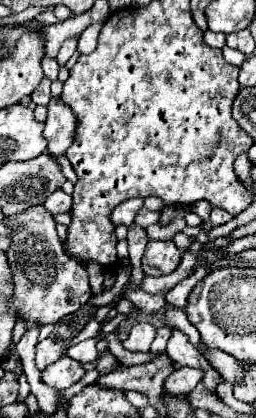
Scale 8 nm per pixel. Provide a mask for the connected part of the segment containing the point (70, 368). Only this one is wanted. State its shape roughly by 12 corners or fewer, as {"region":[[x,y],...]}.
{"region":[[63,355],[41,379],[59,391],[85,375],[79,361]]}

